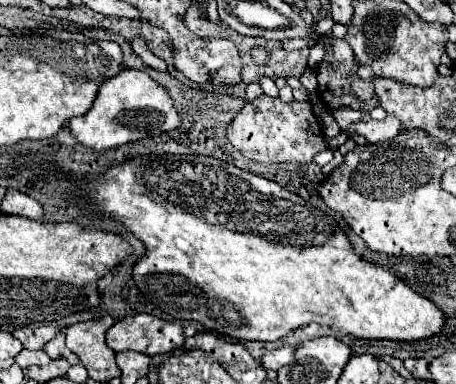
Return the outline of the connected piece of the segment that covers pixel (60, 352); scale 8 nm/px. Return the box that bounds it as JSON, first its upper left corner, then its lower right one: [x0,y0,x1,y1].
[43,332,79,364]

